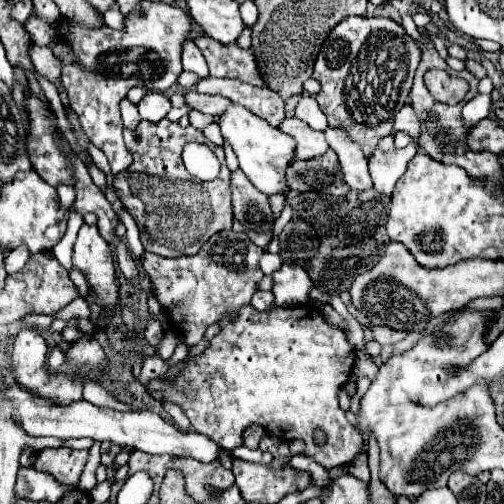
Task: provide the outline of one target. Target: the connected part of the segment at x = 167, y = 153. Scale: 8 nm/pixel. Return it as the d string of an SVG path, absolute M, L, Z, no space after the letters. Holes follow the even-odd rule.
M170 119L158 123L142 121L134 131L124 129L126 147L134 151L134 163L114 177L114 191L124 203L126 211L134 217L140 229L140 239L146 251L162 257L196 255L200 247L218 231L232 229L232 205L230 205L230 169L224 161L222 147L210 143L202 131L194 127L180 127ZM190 141L208 145L222 167L216 179L200 181L192 177L182 163L182 147Z

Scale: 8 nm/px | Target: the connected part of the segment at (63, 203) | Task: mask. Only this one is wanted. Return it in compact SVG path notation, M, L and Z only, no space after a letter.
M58 187L58 197L60 197L60 207L70 209L74 203L74 189L72 187Z

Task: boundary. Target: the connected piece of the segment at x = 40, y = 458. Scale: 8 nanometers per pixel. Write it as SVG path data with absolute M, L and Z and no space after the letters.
M70 447L42 449L36 455L34 469L54 475L64 485L78 487L86 461L88 461L88 451L76 451Z

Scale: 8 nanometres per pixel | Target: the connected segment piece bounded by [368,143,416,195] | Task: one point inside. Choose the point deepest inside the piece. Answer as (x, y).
(386, 167)

